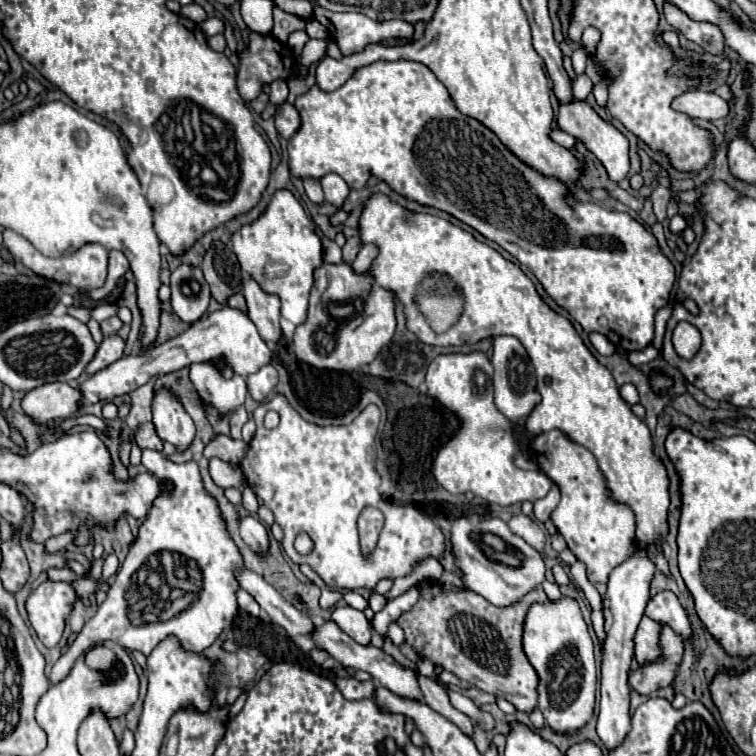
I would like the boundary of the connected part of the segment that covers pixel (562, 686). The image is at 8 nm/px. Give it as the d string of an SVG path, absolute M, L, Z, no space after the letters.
M562 597L556 603L534 603L526 615L524 653L540 675L538 709L542 711L546 725L560 735L580 731L594 713L596 663L592 639L578 603L570 597Z

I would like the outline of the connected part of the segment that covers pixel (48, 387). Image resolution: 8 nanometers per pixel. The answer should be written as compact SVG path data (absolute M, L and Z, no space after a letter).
M46 383L26 393L22 409L34 423L46 423L72 417L78 411L78 403L80 391L68 383Z

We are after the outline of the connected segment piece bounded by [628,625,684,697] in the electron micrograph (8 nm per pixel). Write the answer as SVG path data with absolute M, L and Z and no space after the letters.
M668 625L660 629L660 657L652 663L640 665L636 671L628 671L628 687L640 695L650 697L662 687L668 687L678 677L682 655L684 655L684 637L672 631Z

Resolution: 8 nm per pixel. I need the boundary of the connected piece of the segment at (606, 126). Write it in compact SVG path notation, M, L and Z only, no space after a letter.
M574 101L568 107L560 107L560 113L558 113L558 129L566 131L568 135L572 135L580 143L584 143L584 147L590 153L594 153L594 157L606 167L608 177L614 183L622 181L628 175L628 169L630 169L630 161L628 161L628 139L614 125L602 121L598 117L598 113L588 103Z

